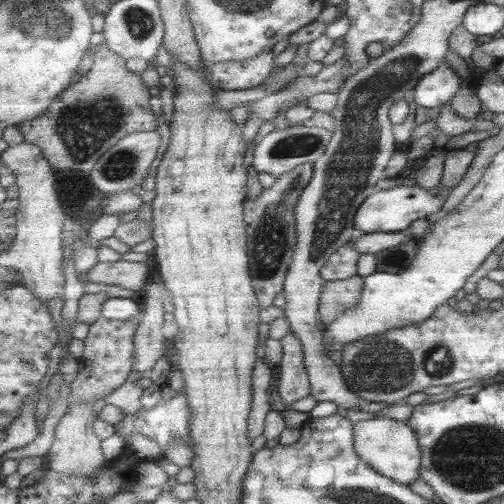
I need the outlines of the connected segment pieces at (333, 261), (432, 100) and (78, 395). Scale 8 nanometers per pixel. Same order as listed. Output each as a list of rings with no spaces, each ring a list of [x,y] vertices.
[[[348,242],[326,260],[326,264],[320,268],[320,276],[325,281],[350,278],[357,274],[358,258],[360,258],[360,253],[356,253],[354,247]]]
[[[445,63],[425,74],[416,83],[412,95],[422,109],[441,109],[460,88],[460,77]]]
[[[140,314],[127,321],[108,320],[101,316],[95,324],[89,325],[88,335],[83,340],[84,351],[78,359],[79,369],[76,378],[70,384],[70,397],[73,403],[101,403],[104,397],[108,397],[126,382],[128,374],[132,372],[133,336],[139,323],[138,316]]]

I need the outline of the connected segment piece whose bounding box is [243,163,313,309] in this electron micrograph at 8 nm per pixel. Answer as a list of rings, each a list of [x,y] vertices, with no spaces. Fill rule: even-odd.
[[[312,163],[299,165],[275,178],[274,184],[266,190],[263,189],[262,194],[247,198],[243,203],[248,266],[261,309],[271,306],[275,294],[283,290],[285,276],[292,263],[292,252],[297,241],[295,208],[302,190],[310,183],[312,174]]]

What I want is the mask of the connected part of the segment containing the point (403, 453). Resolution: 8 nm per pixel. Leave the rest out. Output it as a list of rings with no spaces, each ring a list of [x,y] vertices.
[[[363,416],[353,423],[353,433],[356,454],[378,474],[403,485],[412,484],[420,479],[421,448],[410,425],[382,416]]]

